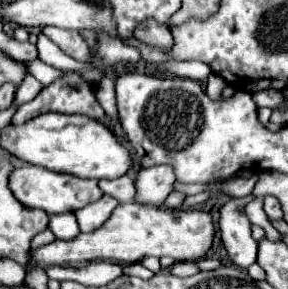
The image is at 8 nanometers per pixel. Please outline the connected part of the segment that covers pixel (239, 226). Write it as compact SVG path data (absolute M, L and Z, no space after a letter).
M253 195L229 199L219 209L221 241L229 253L229 259L241 269L247 269L257 259L257 241L251 237L251 221L243 211L253 199Z

